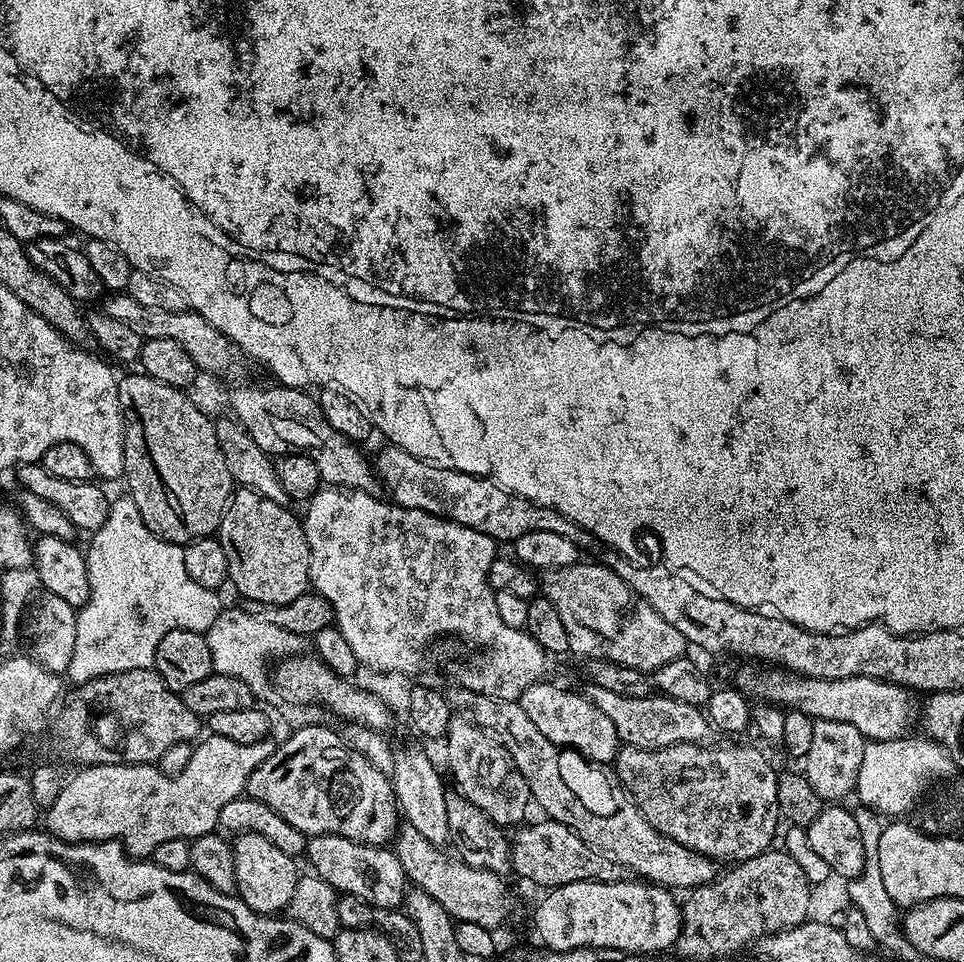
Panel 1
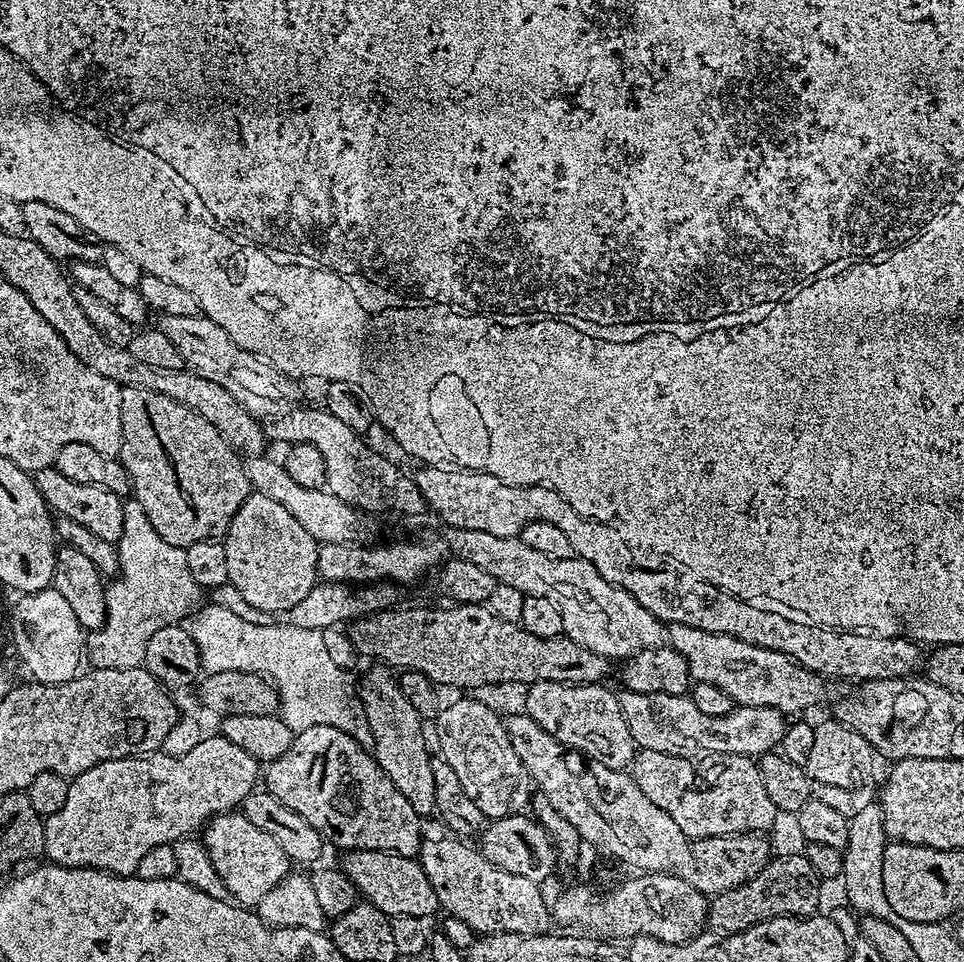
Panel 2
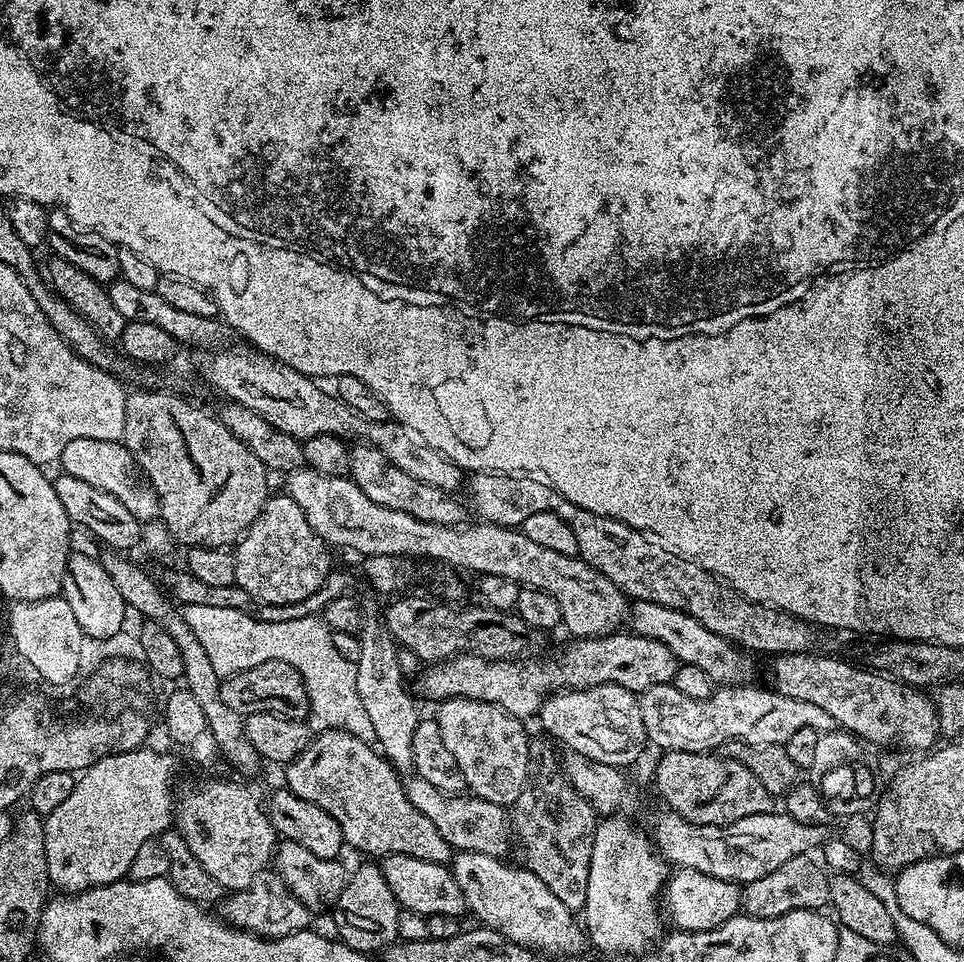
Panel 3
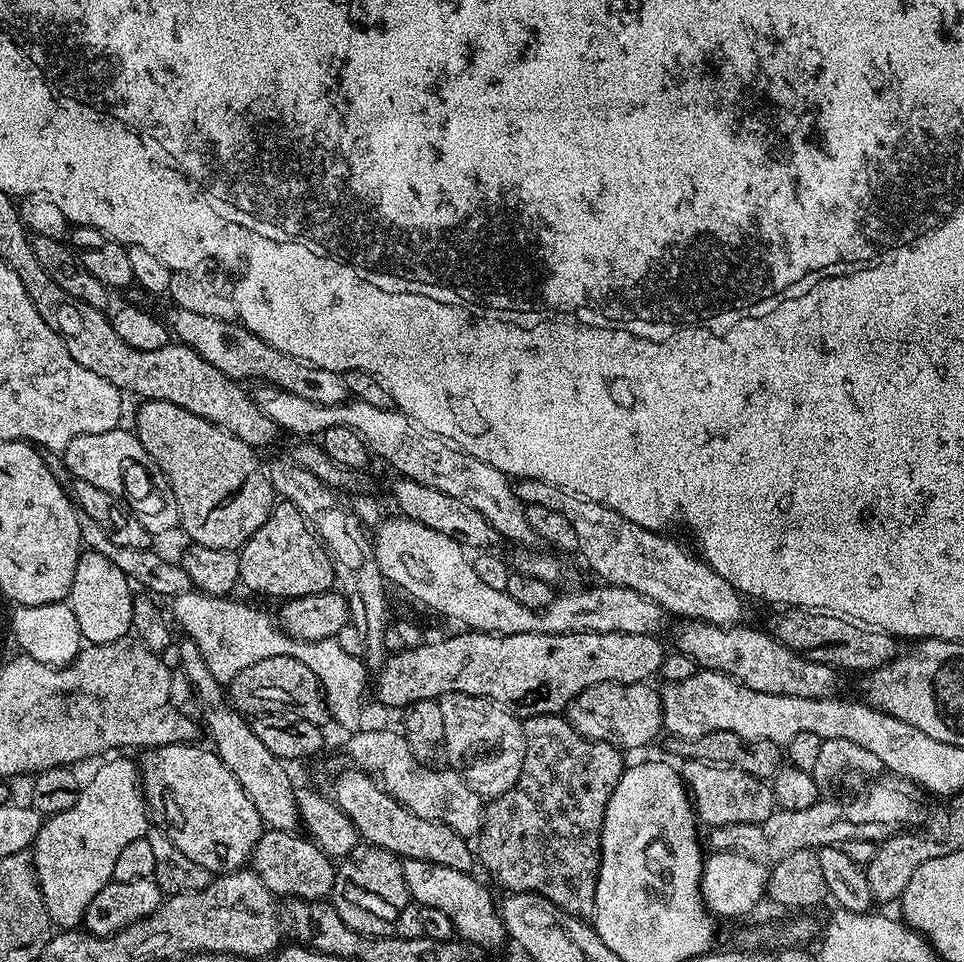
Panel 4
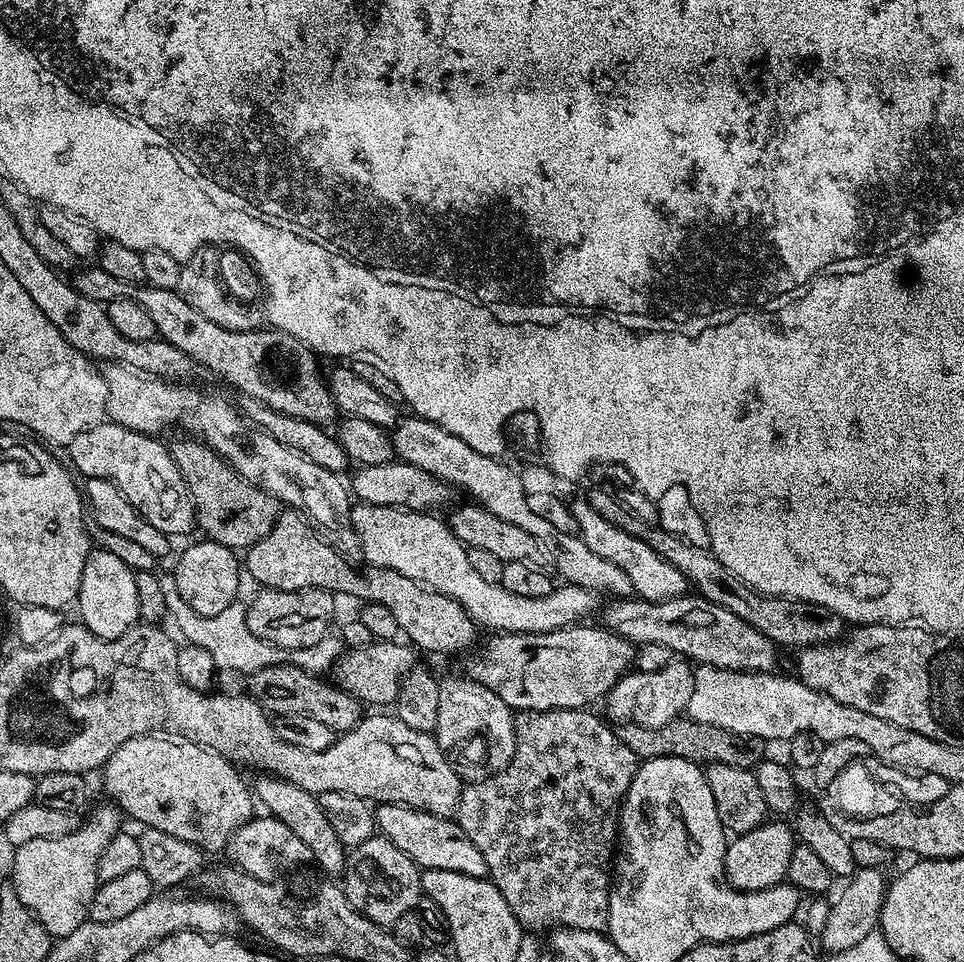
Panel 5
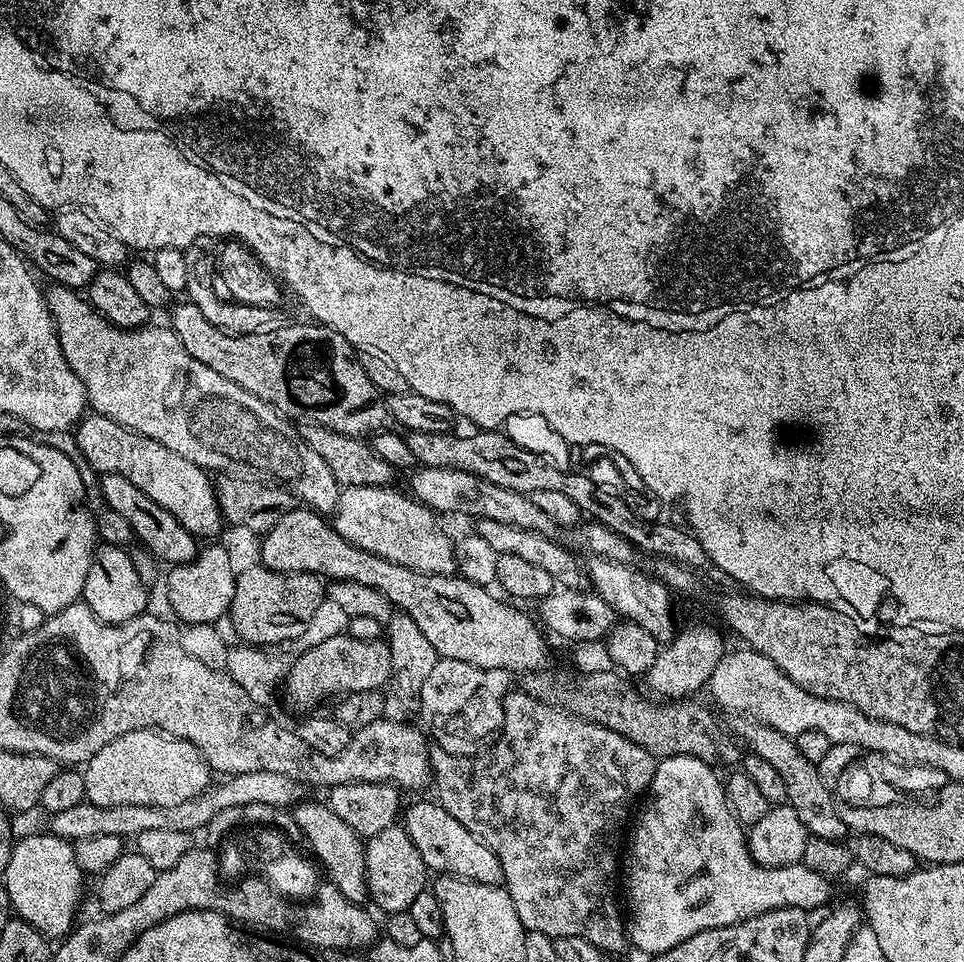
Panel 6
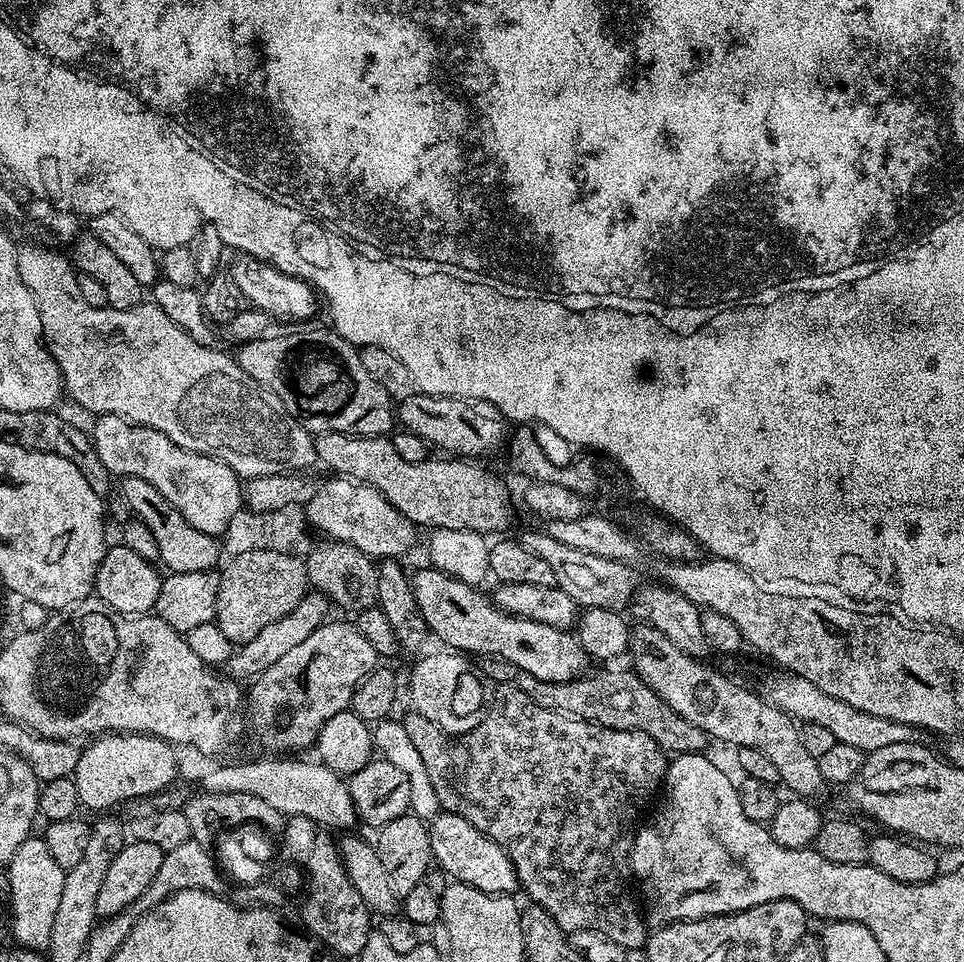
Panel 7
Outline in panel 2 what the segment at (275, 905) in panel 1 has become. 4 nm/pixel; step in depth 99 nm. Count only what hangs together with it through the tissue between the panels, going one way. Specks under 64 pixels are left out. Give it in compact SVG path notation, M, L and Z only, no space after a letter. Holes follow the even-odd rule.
M233 810L213 816L202 829L202 839L210 854L210 860L214 862L214 868L221 875L222 882L226 882L229 897L241 906L260 904L262 898L266 898L266 894L270 894L270 890L274 890L274 886L278 886L278 882L282 882L282 878L289 875L290 861L286 850L282 850L282 846L278 846L278 842L274 842L274 838L270 838L266 830L258 830L258 826L254 826L254 822L250 822L250 818L246 818L243 811Z

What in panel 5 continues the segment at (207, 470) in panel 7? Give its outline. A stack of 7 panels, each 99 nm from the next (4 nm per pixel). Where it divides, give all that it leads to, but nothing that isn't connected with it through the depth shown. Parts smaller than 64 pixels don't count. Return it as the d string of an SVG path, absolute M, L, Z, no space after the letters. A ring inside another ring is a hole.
M101 422L93 428L82 430L82 434L78 434L66 445L66 452L72 459L71 467L77 473L80 471L81 477L106 478L110 482L114 482L114 486L118 486L122 495L144 515L146 522L150 522L150 526L154 526L154 530L158 530L169 538L175 538L175 536L186 535L191 528L194 528L196 511L192 508L192 499L188 497L184 479L174 462L169 445L163 444L160 440L163 439L147 432L135 432L121 424Z

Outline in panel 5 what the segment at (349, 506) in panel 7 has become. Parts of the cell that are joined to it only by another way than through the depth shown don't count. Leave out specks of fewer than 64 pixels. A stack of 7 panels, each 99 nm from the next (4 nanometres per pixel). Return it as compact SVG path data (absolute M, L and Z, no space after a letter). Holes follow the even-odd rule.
M360 502L352 510L352 530L359 551L364 551L371 567L398 570L398 574L406 574L406 578L414 578L438 594L453 596L481 629L492 628L488 630L496 634L553 632L559 628L571 628L595 610L597 593L582 586L561 583L553 587L546 598L518 598L518 594L510 594L510 590L500 583L482 582L474 566L470 566L464 543L438 517L426 512L409 512L407 508L387 508Z

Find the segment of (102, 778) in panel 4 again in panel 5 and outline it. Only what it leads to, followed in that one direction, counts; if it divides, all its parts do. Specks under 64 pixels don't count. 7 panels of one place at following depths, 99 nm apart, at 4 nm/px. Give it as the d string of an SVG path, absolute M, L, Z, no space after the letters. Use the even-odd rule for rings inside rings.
M107 807L101 810L100 816L90 817L88 824L81 823L70 834L58 838L34 838L34 842L21 844L13 851L16 853L12 856L11 887L16 889L18 898L22 898L22 906L35 914L53 938L74 934L74 930L89 919L96 889L101 883L96 863L102 850L110 846L122 828L120 809Z

